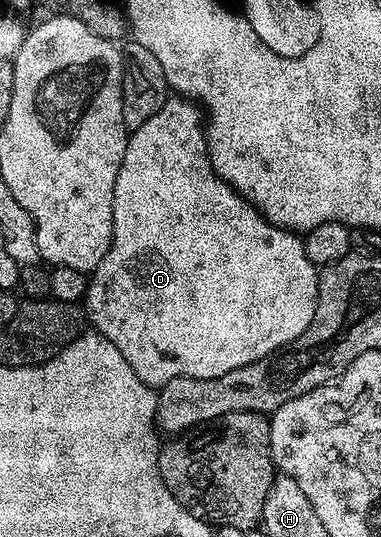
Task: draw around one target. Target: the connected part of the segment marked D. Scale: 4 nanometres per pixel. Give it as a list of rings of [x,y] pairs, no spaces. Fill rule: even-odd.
[[[179,94],[169,95],[168,101],[150,118],[142,122],[142,126],[131,129],[126,146],[126,154],[122,158],[122,166],[114,182],[114,222],[112,223],[112,241],[102,258],[100,265],[90,274],[92,280],[88,284],[88,293],[84,296],[83,307],[88,320],[95,331],[100,332],[107,340],[118,346],[122,358],[135,364],[137,372],[144,376],[145,382],[169,381],[170,378],[214,378],[222,374],[230,374],[230,370],[238,370],[250,362],[258,362],[258,358],[266,358],[279,348],[284,348],[294,338],[298,338],[310,326],[314,318],[314,310],[318,302],[318,282],[320,272],[317,265],[306,258],[304,241],[297,233],[272,224],[248,200],[243,200],[212,169],[208,157],[208,138],[206,124],[202,119],[202,108],[195,100],[187,99]]]

